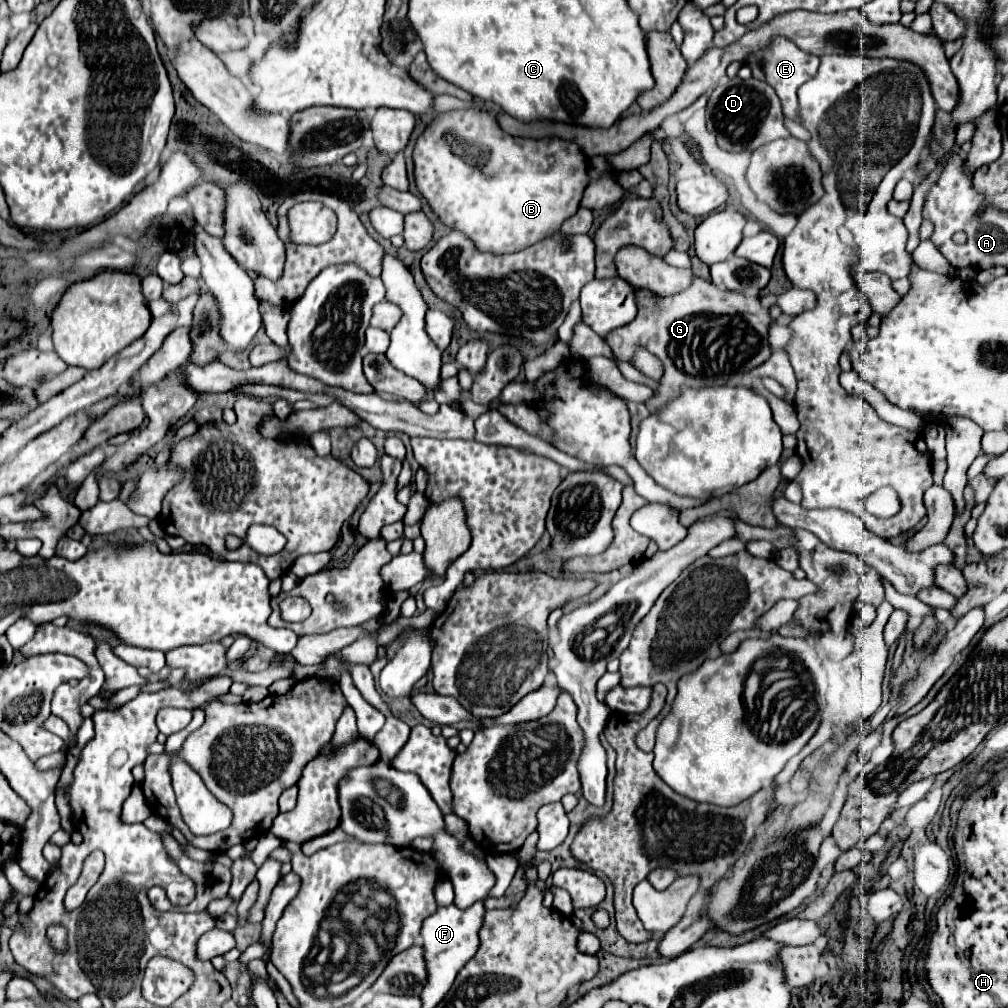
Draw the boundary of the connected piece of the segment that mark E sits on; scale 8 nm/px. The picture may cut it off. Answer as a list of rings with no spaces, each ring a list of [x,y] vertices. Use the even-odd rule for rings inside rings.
[[[776,38],[768,50],[762,50],[762,52],[756,52],[754,56],[758,56],[762,62],[760,62],[760,70],[764,72],[764,80],[776,90],[780,102],[782,102],[782,110],[786,116],[794,118],[800,122],[798,118],[798,102],[796,102],[796,90],[812,78],[812,74],[818,72],[818,64],[820,64],[820,58],[818,56],[812,56],[812,54],[806,54],[804,50],[796,50],[796,46],[790,42],[790,40],[784,40],[784,38]]]

